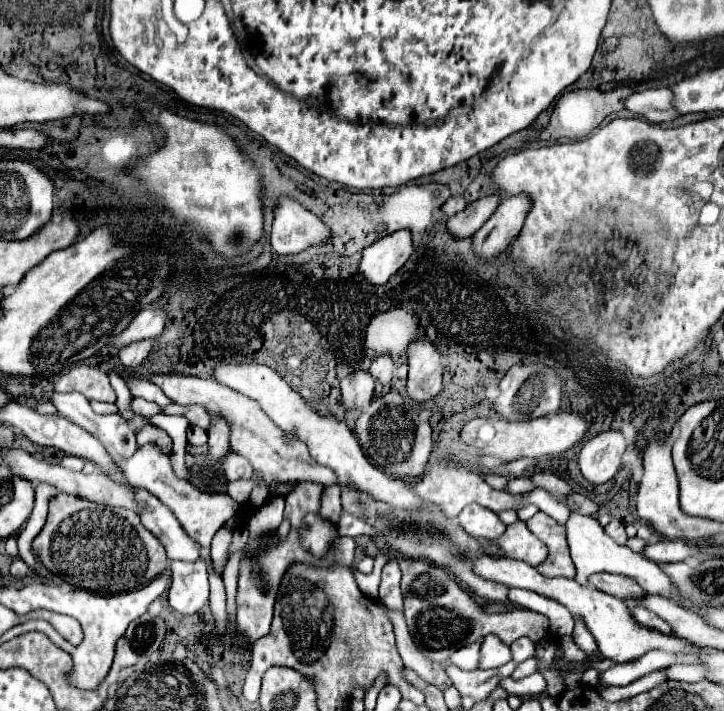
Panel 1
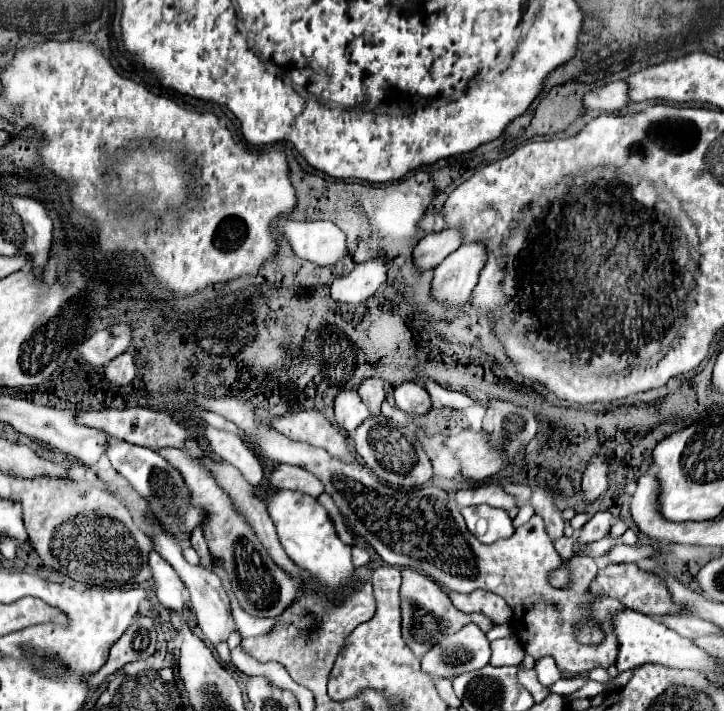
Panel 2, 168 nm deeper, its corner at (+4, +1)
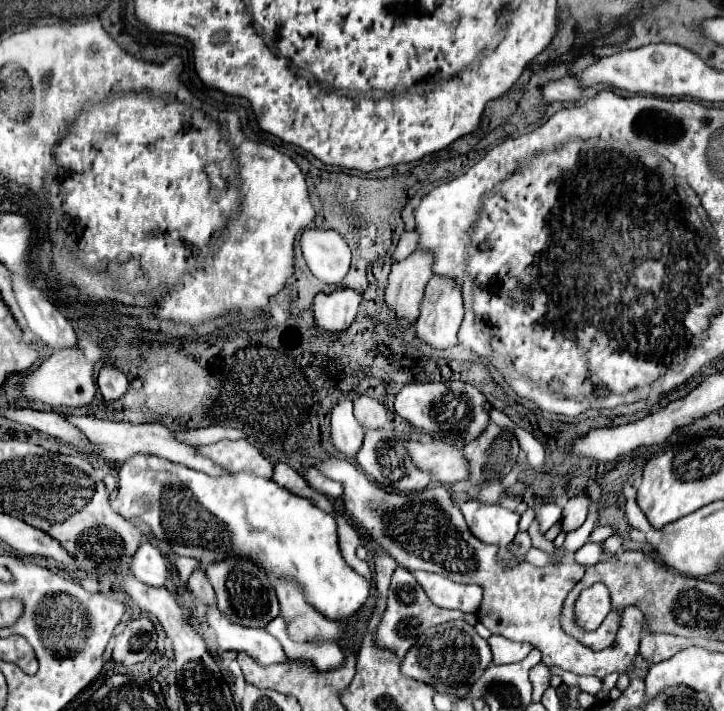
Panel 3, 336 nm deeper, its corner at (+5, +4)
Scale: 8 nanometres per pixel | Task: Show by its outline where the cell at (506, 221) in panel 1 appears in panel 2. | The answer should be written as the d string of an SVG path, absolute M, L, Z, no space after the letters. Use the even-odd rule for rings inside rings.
M482 244L460 246L438 268L434 268L430 294L438 302L460 310L470 300L484 262L486 250Z

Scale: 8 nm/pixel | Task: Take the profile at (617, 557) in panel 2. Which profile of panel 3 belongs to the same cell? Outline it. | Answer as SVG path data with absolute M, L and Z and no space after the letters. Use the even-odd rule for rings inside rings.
M587 543L587 545L581 547L579 551L575 551L575 557L573 557L573 559L575 559L577 563L589 567L589 565L599 563L601 559L607 559L607 557L611 557L611 555L603 549L603 545L599 545L599 543Z

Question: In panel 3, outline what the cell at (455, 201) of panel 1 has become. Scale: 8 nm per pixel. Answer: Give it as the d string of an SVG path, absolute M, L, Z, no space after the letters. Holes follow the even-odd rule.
M413 229L413 231L407 231L407 233L401 235L393 259L395 259L395 261L401 261L401 259L405 259L407 255L411 255L415 249L417 249L417 231Z

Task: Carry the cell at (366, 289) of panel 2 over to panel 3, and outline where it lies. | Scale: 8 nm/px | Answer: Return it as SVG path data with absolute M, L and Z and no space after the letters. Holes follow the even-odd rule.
M349 287L331 293L319 293L313 305L315 323L325 331L345 331L355 319L361 301L361 291Z

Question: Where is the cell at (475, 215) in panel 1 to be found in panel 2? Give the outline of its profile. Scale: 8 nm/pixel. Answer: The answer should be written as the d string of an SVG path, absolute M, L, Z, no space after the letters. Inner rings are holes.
M442 230L436 234L428 234L424 236L414 252L412 252L412 262L414 266L424 272L424 270L432 270L436 268L450 252L458 250L460 246L460 238L458 232L450 232L450 230Z

